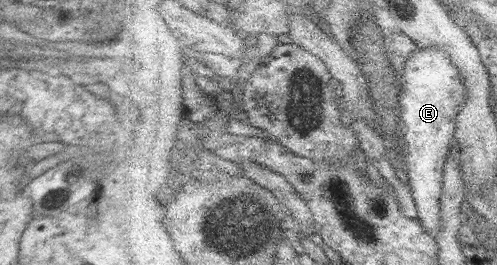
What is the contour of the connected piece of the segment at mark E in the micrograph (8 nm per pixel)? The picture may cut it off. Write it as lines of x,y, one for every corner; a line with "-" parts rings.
433,46
415,50
397,80
405,87
400,97
400,115
410,151
406,163
408,169
404,176
410,178
419,213
417,219
430,234
438,237
442,228
442,197
447,159
454,147
454,140
457,140
458,117
461,106
470,96
470,89
448,47

